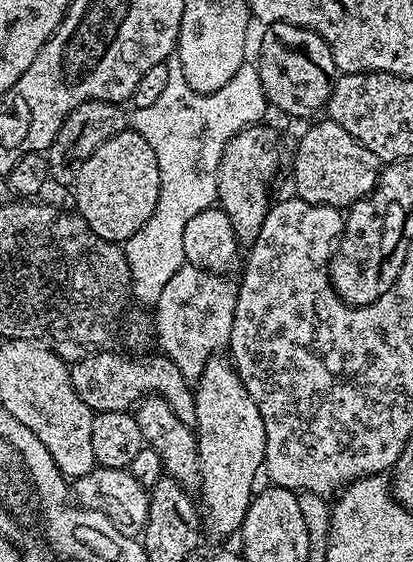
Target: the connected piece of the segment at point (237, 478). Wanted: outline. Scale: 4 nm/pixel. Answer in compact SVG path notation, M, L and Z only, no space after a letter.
M223 354L213 355L210 361L206 361L206 369L202 369L199 379L195 380L194 392L202 527L207 538L209 535L212 539L224 539L239 532L252 504L252 496L257 490L256 478L262 475L266 457L266 425L262 425L262 413L258 413L254 397L250 397L244 388L236 366Z

